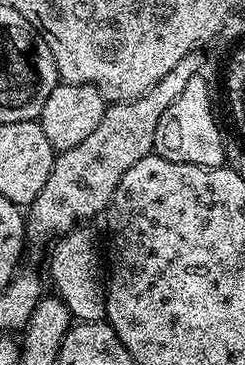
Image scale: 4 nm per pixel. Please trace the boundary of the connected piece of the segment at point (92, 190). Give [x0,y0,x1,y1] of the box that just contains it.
[25,51,204,244]

